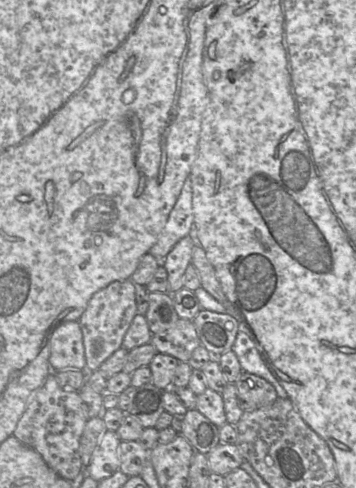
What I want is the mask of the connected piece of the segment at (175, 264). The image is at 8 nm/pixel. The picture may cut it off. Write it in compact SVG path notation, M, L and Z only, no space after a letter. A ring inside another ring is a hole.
M193 234L182 238L161 261L167 270L169 293L173 294L184 287L184 274L192 261L196 243Z

